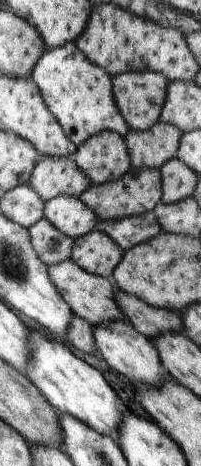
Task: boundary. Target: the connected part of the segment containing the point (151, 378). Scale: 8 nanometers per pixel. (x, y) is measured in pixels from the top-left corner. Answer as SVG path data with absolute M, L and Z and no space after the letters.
M126 319L96 326L93 328L93 332L95 348L99 356L112 367L112 371L123 373L132 383L138 382L157 388L163 384L164 380L168 379L152 339L137 332Z

